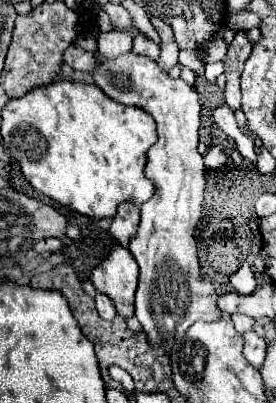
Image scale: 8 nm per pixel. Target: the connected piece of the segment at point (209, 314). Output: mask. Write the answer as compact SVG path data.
M126 53L116 57L114 61L100 59L100 67L94 71L94 81L108 97L120 101L124 105L134 105L144 109L156 121L158 141L148 151L148 161L144 165L144 175L154 183L154 195L142 203L142 219L138 233L130 239L130 253L134 255L140 267L140 283L136 289L136 319L142 323L148 341L154 349L164 347L166 355L172 353L172 345L180 341L194 321L216 321L220 319L220 309L216 307L216 291L210 281L202 279L196 239L194 231L202 221L202 199L206 187L206 171L204 159L198 153L198 129L200 129L200 101L198 91L182 79L172 79L166 75L154 61L148 57L138 57L134 53Z

